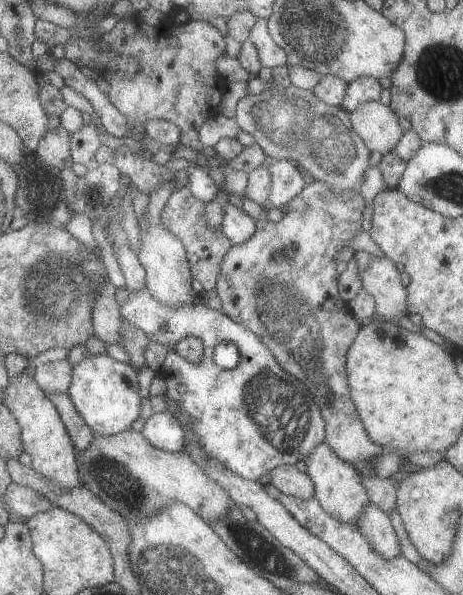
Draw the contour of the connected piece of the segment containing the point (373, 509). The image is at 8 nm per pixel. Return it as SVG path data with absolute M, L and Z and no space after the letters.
M370 501L359 514L356 525L377 554L381 554L386 560L402 556L401 544L391 518L377 504Z

